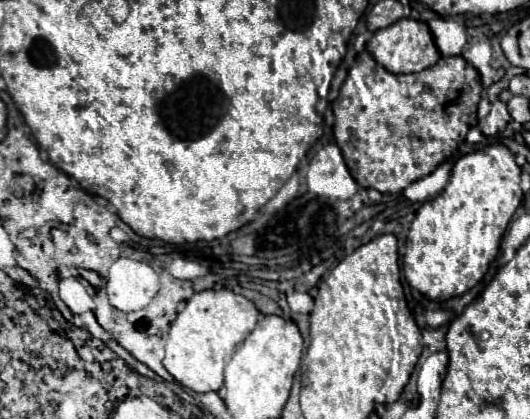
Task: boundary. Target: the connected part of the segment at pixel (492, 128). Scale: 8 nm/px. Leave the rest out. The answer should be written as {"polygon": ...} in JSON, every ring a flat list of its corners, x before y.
{"polygon":[[496,100,492,102,490,114,478,122,478,128,482,130,484,136,496,136,506,128,508,122,510,122,510,114,508,114,507,104]]}

